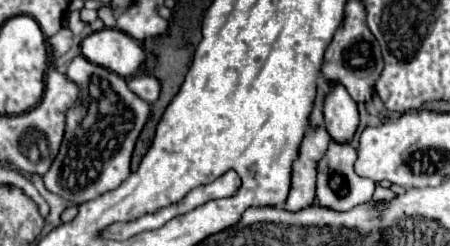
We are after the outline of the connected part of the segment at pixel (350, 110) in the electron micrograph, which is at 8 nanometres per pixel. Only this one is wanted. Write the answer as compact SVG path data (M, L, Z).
M330 81L328 85L330 91L324 99L326 131L334 141L348 143L358 127L358 105L340 83Z

